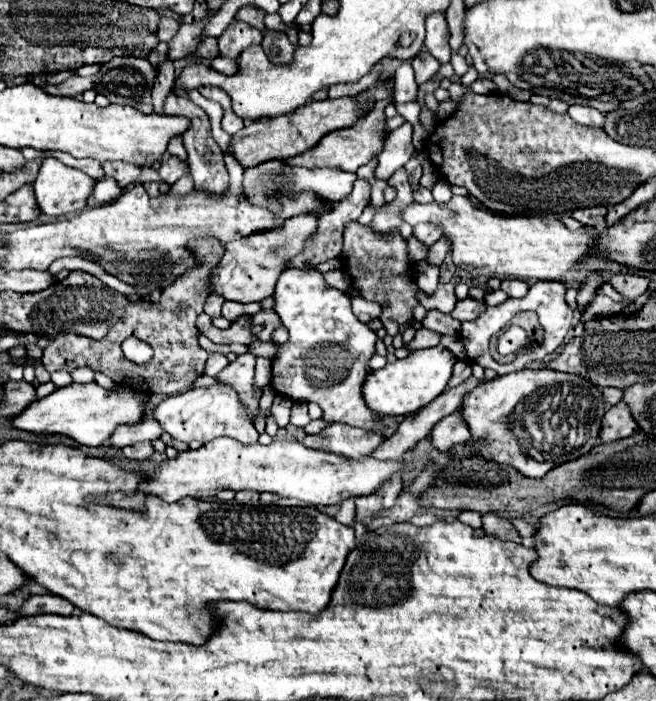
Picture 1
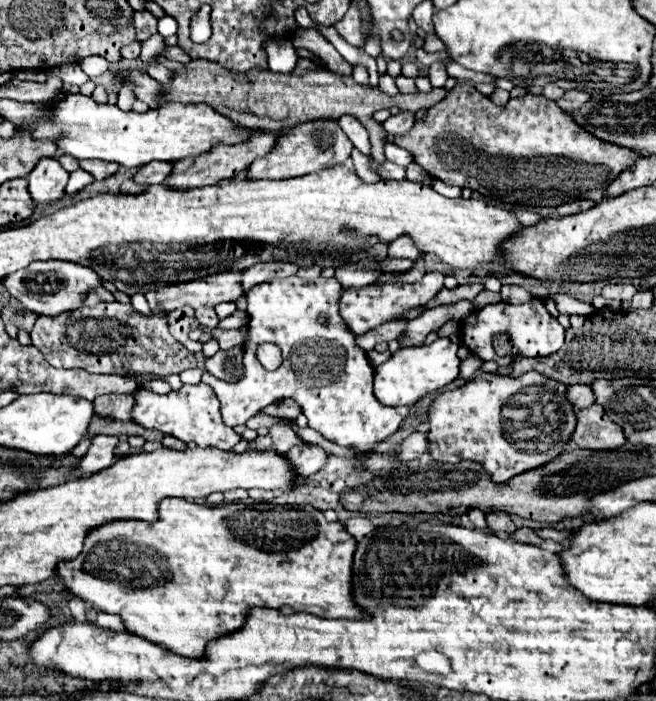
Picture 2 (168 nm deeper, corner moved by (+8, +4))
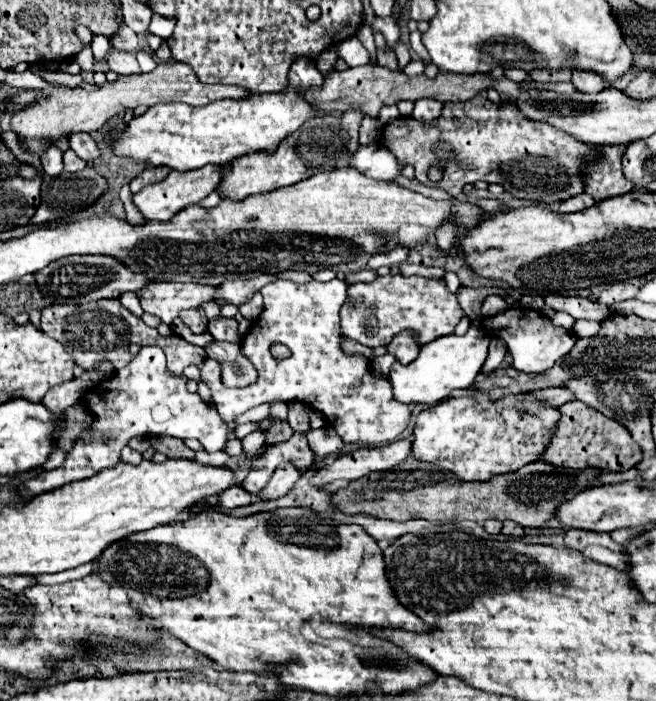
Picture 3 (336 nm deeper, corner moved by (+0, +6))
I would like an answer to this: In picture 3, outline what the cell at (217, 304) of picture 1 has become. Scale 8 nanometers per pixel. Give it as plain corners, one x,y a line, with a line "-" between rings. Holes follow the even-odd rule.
214,318
208,322
208,332
212,334
214,340
224,340
232,344
240,344
240,334
238,334
238,322
234,318

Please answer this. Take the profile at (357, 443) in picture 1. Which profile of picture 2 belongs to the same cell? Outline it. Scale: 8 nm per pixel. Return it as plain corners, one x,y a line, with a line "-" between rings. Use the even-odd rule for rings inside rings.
302,444
302,446
294,446
286,452
288,460
292,460
292,466
296,468
296,472
302,472
302,476
312,476
316,474
320,468
326,466
328,462
328,452
322,446
316,444

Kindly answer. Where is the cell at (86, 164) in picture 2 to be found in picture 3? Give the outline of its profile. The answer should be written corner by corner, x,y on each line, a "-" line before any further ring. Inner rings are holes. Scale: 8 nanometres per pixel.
84,132
70,134
68,144
70,144
70,150
74,150
84,160
94,160
100,156
100,150
98,150
96,142
90,138
90,134
84,134

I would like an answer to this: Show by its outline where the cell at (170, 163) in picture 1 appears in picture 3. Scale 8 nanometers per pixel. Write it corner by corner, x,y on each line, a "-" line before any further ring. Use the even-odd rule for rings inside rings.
152,166
152,168
146,168
144,172
140,172
140,174
130,182
130,190
136,194
136,192
140,192
144,186
164,180
168,174
170,174
170,170
168,170
166,166
160,166
160,168
154,168
154,166

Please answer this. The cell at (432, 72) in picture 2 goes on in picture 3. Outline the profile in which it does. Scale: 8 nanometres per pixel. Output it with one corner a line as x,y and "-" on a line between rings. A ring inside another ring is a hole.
419,30
410,33
410,45
414,51
417,50
417,54
424,62
431,59
425,46
422,44
422,33

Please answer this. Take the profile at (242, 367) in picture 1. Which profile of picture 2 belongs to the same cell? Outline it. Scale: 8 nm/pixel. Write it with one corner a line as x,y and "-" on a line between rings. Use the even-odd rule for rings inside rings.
298,276
284,280
274,278
246,292
250,340
244,344
244,376
236,384
228,384
207,371
202,375
202,382
208,384
220,400
224,424
246,424
268,404
292,398
300,404
308,426
340,446
372,448
400,428
402,416
396,408
384,408
372,396
374,368
366,352
356,344
356,334
338,312
340,296
342,286
336,278
310,284
-
262,342
278,344
282,350
282,364
274,372
268,372
256,358
256,348

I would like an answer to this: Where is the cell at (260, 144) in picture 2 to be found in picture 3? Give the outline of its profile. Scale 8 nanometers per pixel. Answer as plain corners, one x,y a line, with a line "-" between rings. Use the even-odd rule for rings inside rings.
204,166
200,170
190,170
184,174
172,170
164,182
146,186
142,192
134,194
132,202
142,212
142,216
148,220
170,220
182,208
186,208
190,204
198,204
202,198
206,198
210,192
214,192
216,182
220,182
220,170
224,170
224,168
226,166

